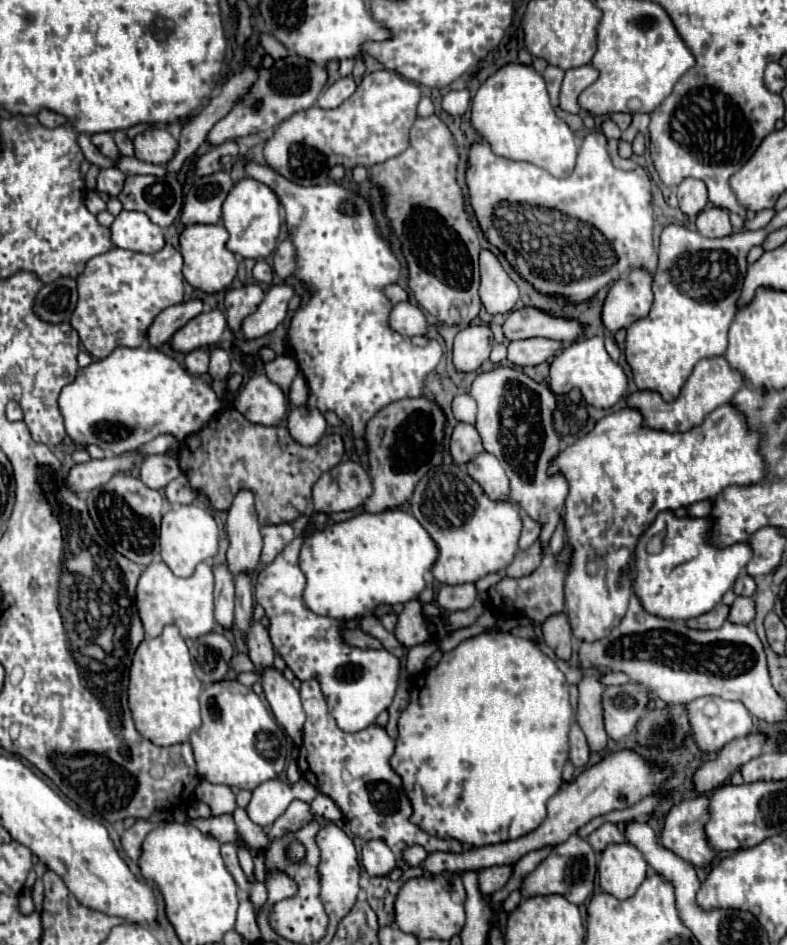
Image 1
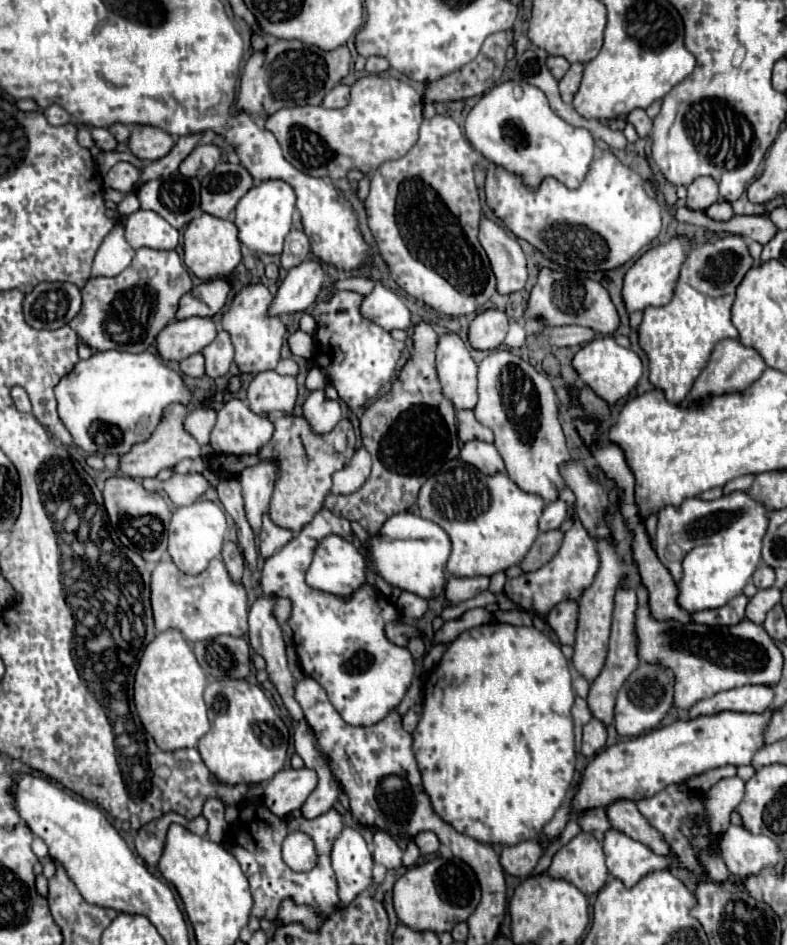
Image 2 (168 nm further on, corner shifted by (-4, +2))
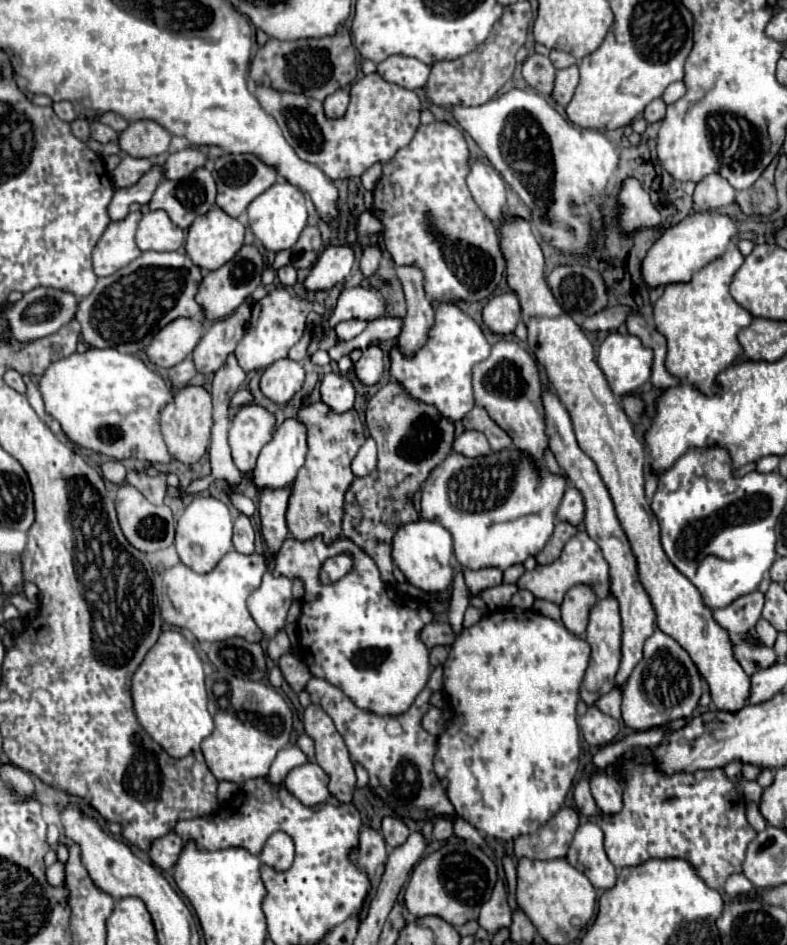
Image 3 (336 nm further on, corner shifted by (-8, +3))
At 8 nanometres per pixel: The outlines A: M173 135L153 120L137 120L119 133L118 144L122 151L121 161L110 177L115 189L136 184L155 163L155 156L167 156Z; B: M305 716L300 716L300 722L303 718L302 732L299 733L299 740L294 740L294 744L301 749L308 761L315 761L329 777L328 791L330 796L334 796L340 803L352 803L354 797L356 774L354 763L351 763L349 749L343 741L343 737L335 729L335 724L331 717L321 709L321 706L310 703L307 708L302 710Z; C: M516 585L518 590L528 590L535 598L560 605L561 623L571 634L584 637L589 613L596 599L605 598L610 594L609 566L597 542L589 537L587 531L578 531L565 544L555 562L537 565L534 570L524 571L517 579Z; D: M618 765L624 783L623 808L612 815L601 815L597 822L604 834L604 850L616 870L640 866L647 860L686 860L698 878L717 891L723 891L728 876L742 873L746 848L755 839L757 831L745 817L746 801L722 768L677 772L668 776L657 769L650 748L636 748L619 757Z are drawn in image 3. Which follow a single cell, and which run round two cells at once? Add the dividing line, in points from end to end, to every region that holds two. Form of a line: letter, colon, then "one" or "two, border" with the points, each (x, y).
A: two, border (122, 154), (126, 153), (152, 159)
B: two, border (302, 732), (313, 742), (313, 759)
C: two, border (596, 598), (591, 589), (581, 583), (575, 584), (564, 595), (562, 602), (559, 604)
D: one

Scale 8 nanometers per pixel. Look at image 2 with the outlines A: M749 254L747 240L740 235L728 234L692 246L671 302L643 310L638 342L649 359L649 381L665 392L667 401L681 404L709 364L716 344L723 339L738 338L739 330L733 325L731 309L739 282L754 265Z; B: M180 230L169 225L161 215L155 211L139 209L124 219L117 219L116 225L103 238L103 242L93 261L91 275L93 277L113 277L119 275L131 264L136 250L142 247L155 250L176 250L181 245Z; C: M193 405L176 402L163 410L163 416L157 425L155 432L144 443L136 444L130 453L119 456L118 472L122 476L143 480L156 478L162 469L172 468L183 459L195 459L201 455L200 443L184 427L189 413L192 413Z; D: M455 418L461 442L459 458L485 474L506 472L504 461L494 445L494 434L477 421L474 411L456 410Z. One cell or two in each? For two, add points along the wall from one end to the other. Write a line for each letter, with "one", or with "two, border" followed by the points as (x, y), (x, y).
A: one
B: two, border (123, 219), (124, 237), (135, 250)
C: one
D: two, border (461, 444), (475, 438), (493, 444)

